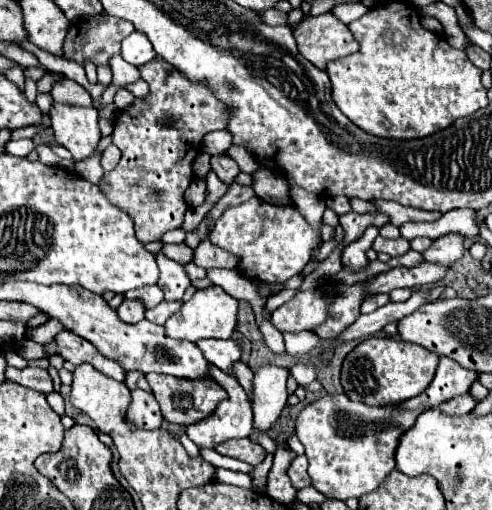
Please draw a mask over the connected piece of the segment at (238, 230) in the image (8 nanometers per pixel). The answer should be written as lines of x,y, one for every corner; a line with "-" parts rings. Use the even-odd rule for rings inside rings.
250,198
250,200
230,207
224,216
216,222
214,230
210,232
210,242
230,254
234,254
238,258
238,272
242,272
248,278
258,278
260,282
284,282
288,278
292,278
294,274
302,272
304,266
310,260
310,252
316,248
316,232
312,230
310,224
304,224
304,216
300,214
300,210
294,204
270,204
266,200
260,198

